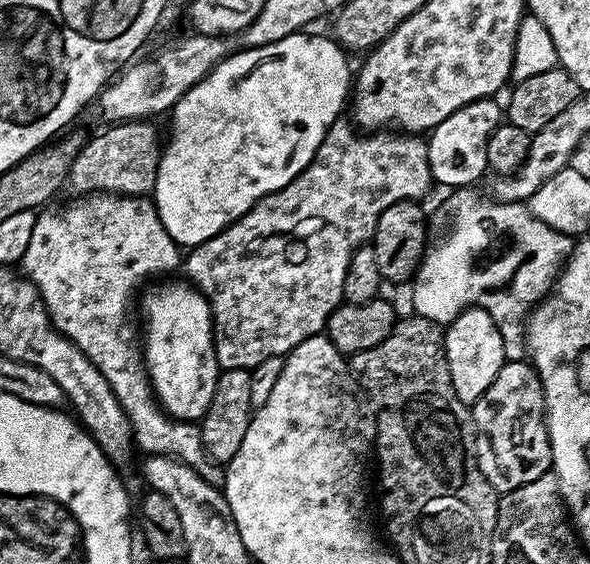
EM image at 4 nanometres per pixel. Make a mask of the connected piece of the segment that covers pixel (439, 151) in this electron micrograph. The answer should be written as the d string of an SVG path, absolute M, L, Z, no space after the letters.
M485 97L479 101L468 103L460 107L460 111L452 111L444 123L440 123L435 129L429 130L426 146L428 147L428 163L430 164L430 176L435 182L442 185L454 185L450 187L470 187L482 177L482 172L487 172L486 164L486 144L489 137L496 131L498 125L504 121L504 109L501 104L497 105L497 100Z

